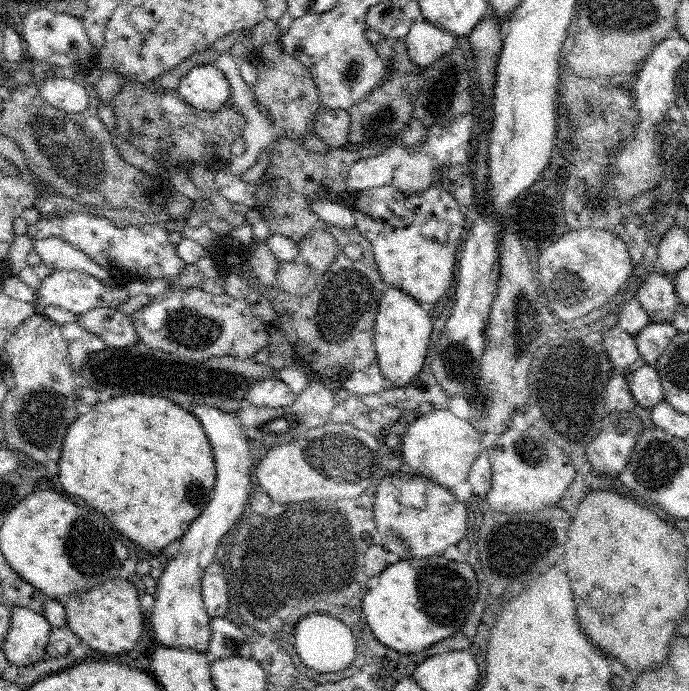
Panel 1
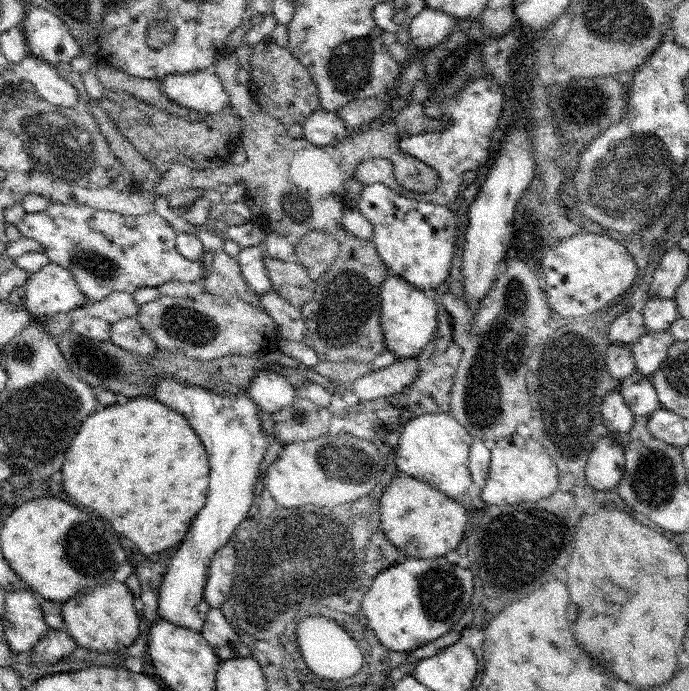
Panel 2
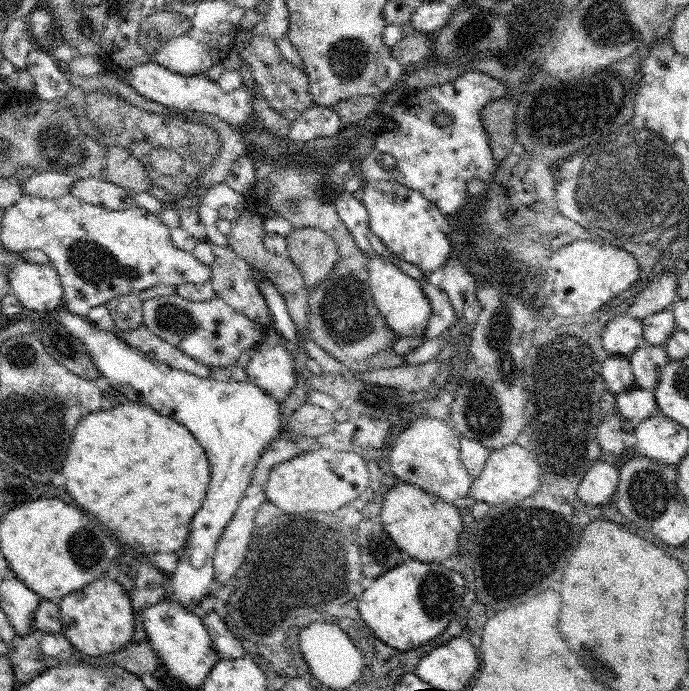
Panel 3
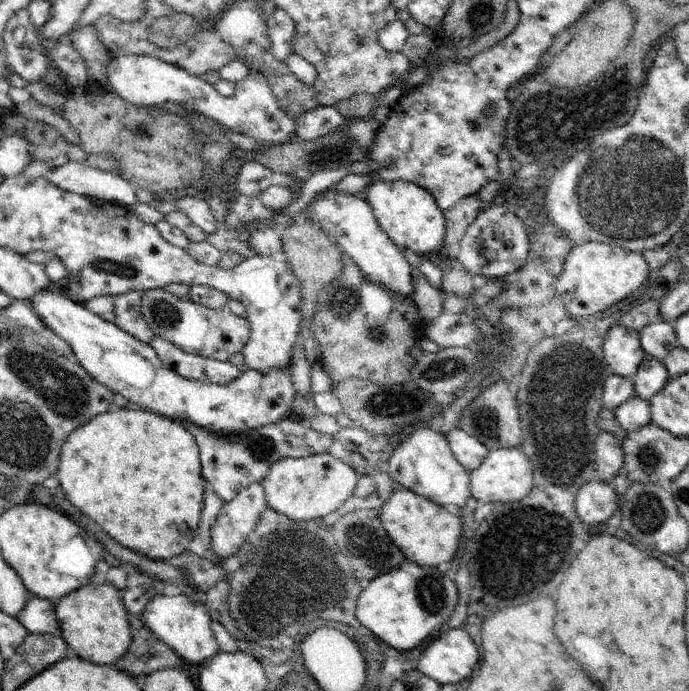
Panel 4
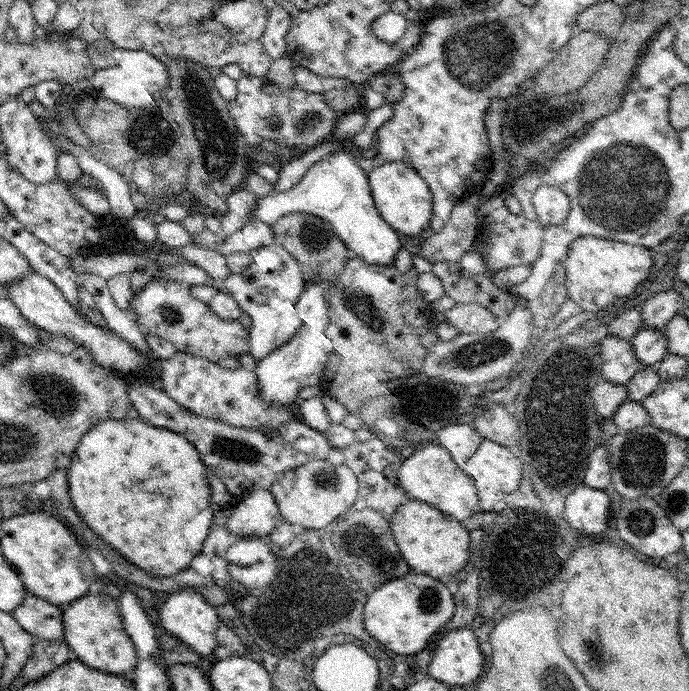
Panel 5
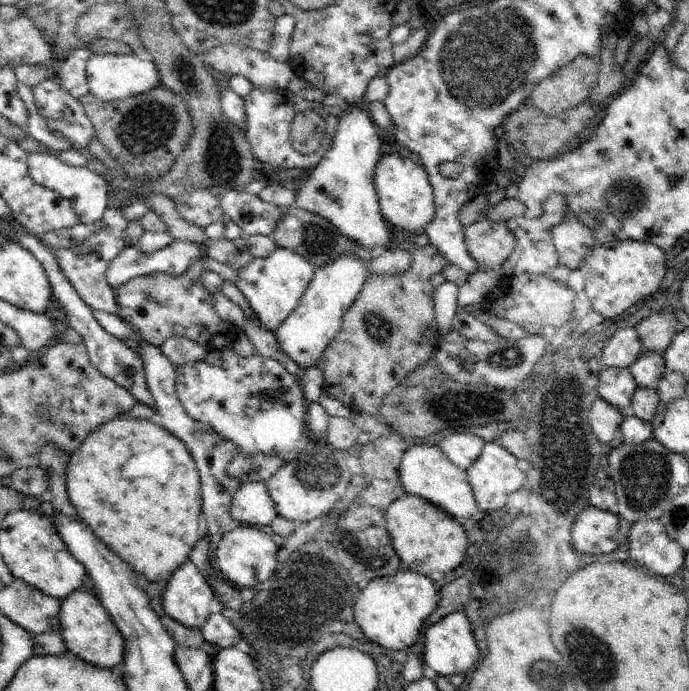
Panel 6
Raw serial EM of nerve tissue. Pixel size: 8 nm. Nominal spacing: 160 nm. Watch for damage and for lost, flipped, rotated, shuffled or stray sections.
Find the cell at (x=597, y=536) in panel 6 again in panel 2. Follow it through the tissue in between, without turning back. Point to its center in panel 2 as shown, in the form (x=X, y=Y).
(x=606, y=467)

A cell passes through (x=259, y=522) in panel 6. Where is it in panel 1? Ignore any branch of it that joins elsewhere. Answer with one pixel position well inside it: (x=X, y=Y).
(x=214, y=584)

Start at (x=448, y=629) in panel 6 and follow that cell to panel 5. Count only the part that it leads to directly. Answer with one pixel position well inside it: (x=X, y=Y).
(x=457, y=662)

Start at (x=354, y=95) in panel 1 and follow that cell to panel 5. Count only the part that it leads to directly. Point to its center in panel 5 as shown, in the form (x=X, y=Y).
(x=335, y=41)

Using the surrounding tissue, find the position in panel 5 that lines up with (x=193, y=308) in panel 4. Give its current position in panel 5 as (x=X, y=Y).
(x=199, y=315)

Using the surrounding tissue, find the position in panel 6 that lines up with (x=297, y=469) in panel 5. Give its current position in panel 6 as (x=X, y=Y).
(x=291, y=462)

